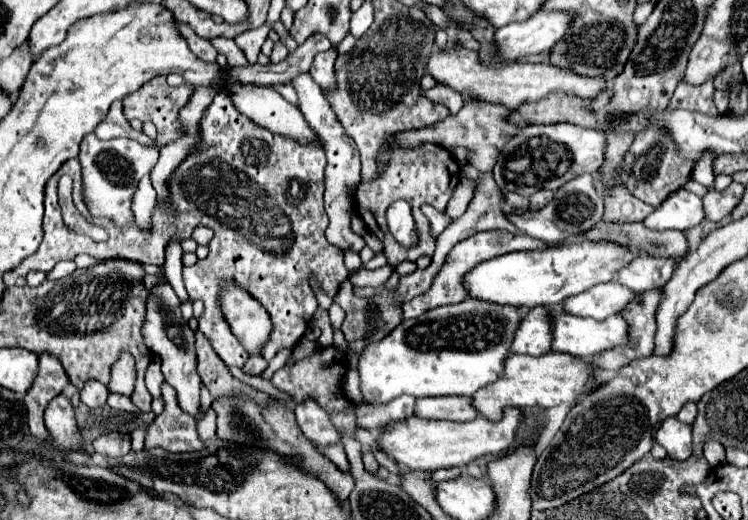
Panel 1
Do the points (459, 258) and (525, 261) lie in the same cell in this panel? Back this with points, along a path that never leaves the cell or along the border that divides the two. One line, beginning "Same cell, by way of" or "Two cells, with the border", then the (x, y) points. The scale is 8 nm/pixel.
Two cells, with the border (464, 286), (463, 278), (465, 274), (485, 260), (514, 251), (533, 251), (550, 248)

